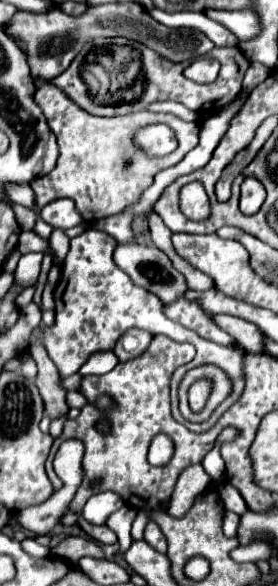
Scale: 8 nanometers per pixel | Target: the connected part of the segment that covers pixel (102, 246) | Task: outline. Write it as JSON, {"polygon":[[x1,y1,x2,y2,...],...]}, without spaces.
{"polygon":[[89,228,83,234,71,238,71,250,69,250,69,254,67,254,67,258,63,260,63,266,61,266,61,280,57,282,55,292,53,292,53,296,55,296,55,324,51,328,45,328,43,332,35,330,33,338,29,339,29,344,31,345,33,342,45,344,51,360,59,368,59,374,63,378,67,378,67,376,79,372,79,368,87,362,87,358,91,354,103,352,103,350,113,350,119,336,129,328,141,328,141,330,147,330,151,334,165,334,165,336,169,336,169,338,173,338,177,342,193,344,197,348,197,366,215,364,215,366,223,368,229,374,229,378,233,380,233,394,227,400,237,402,239,394,243,392,243,354,245,354,245,348,241,348,239,344,235,344,235,346,219,346,219,344,215,344,211,340,201,338,193,330,187,330,185,326,181,326,177,322,171,322,163,314,161,300,155,294,149,294,147,290,135,286,129,280,129,276,115,264,115,260,113,260,115,246,117,246,117,240,113,236,109,236,109,234,101,232,101,230,95,230,95,228]]}

